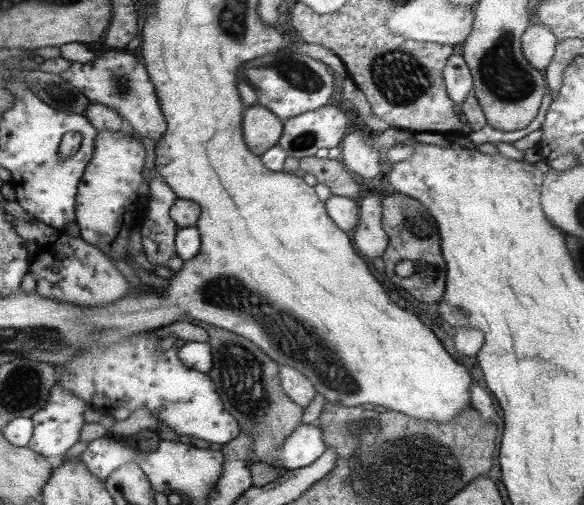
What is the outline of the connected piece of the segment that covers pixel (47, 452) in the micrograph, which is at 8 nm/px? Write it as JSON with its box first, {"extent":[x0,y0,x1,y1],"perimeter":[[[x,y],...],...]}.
{"extent":[27,380,85,458],"perimeter":[[[56,380],[55,385],[49,391],[47,403],[30,417],[32,421],[32,436],[27,447],[43,458],[62,458],[67,449],[78,440],[79,429],[84,423],[83,409],[85,409],[85,403],[81,399],[77,399],[75,395],[71,395],[69,391],[65,391],[61,385],[57,385]]]}

